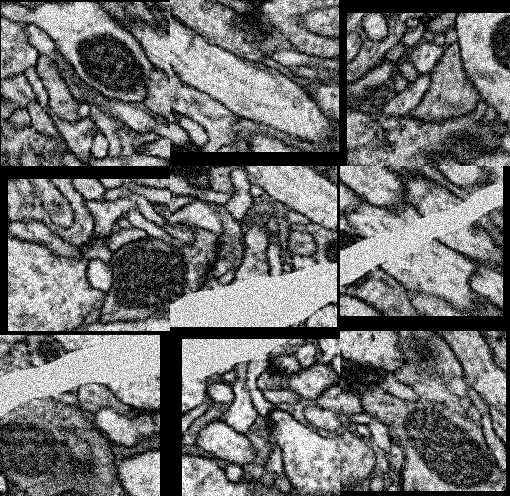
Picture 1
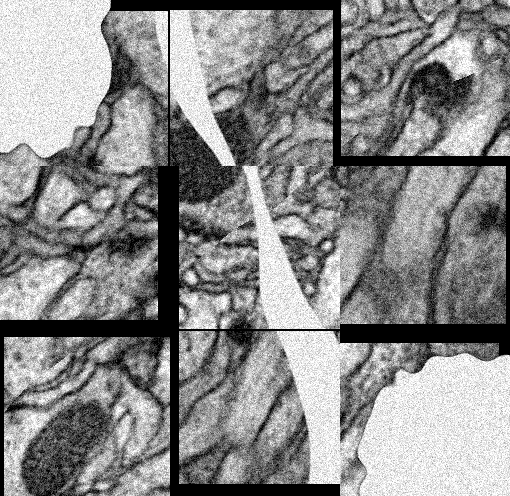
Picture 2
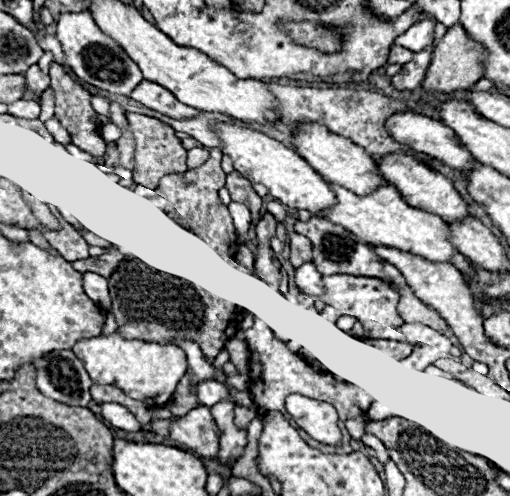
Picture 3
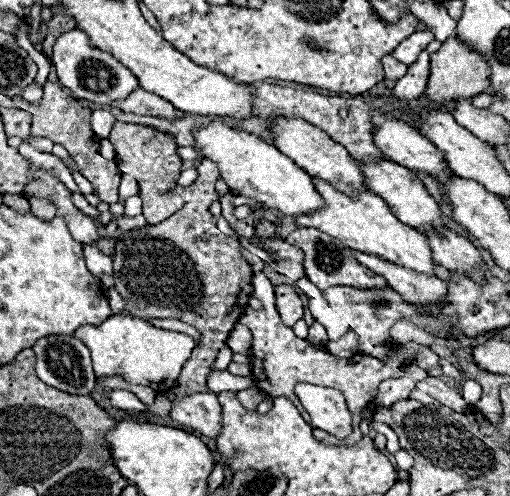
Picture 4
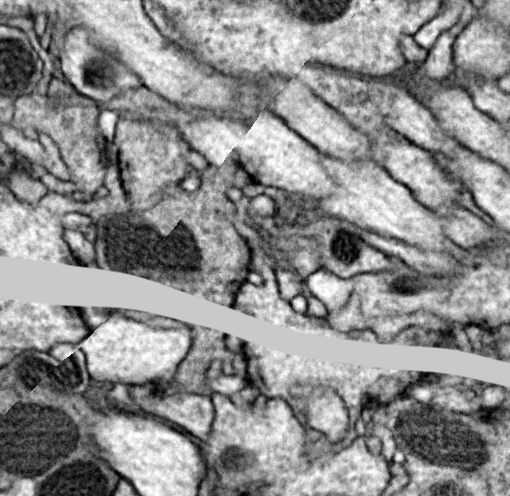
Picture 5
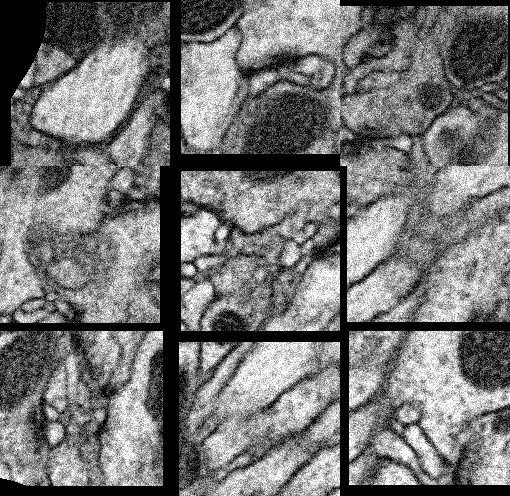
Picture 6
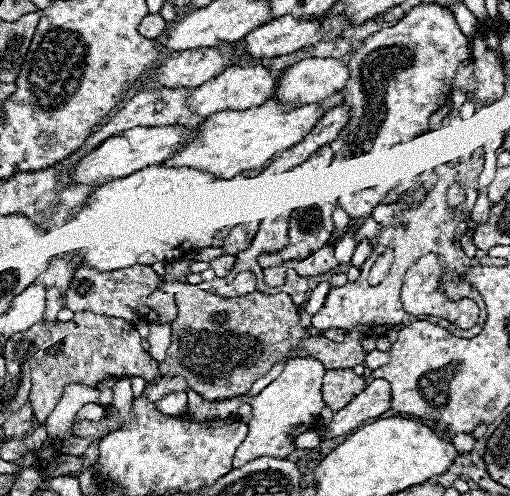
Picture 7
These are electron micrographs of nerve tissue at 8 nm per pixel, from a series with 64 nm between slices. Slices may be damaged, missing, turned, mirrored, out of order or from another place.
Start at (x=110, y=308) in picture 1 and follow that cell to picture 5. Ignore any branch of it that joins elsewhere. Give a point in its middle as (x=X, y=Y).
(x=184, y=242)

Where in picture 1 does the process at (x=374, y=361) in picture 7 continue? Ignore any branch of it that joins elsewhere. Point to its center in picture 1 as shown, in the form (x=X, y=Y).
(x=221, y=394)

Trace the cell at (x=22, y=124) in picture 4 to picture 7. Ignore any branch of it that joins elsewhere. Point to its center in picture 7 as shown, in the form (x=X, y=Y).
(x=19, y=426)

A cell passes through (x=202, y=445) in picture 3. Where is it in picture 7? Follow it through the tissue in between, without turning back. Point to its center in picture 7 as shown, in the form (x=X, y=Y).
(x=375, y=399)

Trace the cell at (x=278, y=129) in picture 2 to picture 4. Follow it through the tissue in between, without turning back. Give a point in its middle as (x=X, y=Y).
(x=133, y=205)

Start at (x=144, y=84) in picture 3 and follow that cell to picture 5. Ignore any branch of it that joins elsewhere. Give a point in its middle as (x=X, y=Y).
(x=136, y=99)

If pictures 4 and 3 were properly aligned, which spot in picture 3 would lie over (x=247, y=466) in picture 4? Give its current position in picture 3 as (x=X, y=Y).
(x=241, y=482)

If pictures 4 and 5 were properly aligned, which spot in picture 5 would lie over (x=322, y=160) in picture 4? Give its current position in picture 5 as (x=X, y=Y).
(x=343, y=145)

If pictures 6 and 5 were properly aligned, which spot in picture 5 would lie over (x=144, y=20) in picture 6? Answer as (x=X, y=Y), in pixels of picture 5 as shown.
(x=65, y=419)

